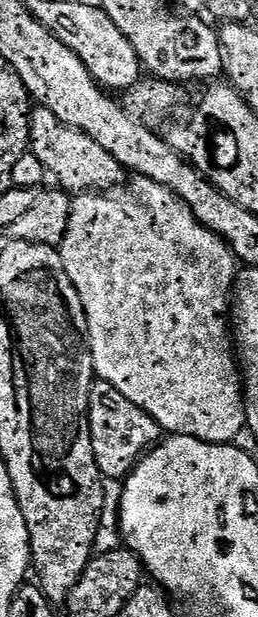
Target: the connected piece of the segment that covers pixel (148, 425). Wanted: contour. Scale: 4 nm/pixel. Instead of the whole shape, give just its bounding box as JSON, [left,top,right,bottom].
[88,380,163,479]

